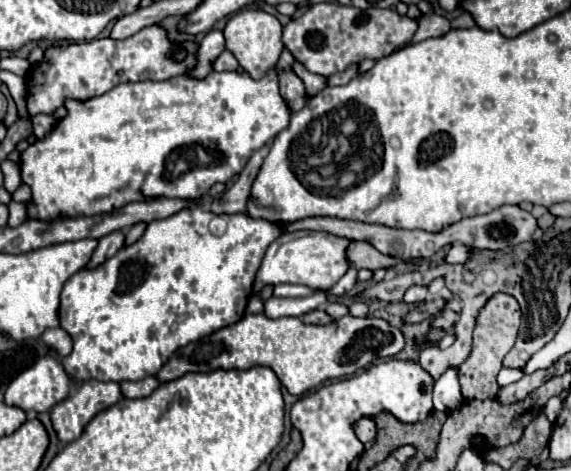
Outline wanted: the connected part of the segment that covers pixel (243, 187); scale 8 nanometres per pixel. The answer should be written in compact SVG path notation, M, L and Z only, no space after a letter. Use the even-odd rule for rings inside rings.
M269 145L257 149L251 155L249 163L239 173L237 181L223 195L219 195L219 197L213 199L213 203L209 207L213 213L221 215L221 213L245 213L247 211L247 201L251 197L251 185L253 185L253 181L255 181L255 177L259 173L261 163L267 157L267 153L269 153Z

